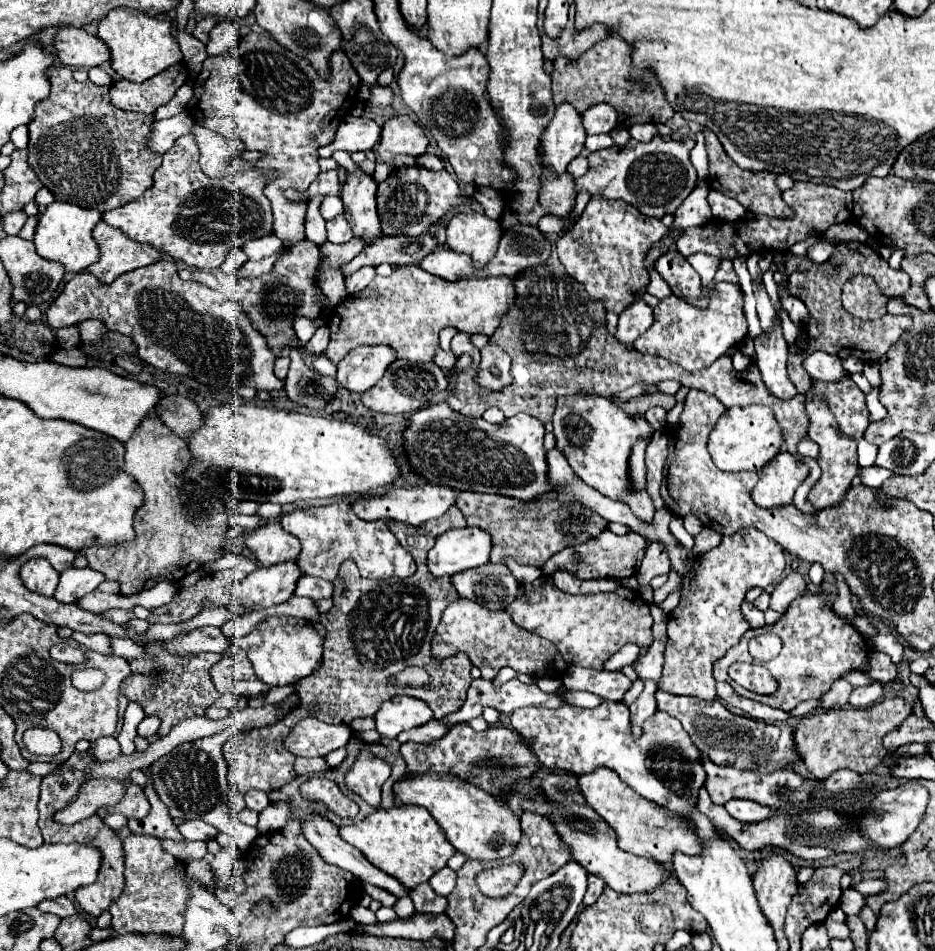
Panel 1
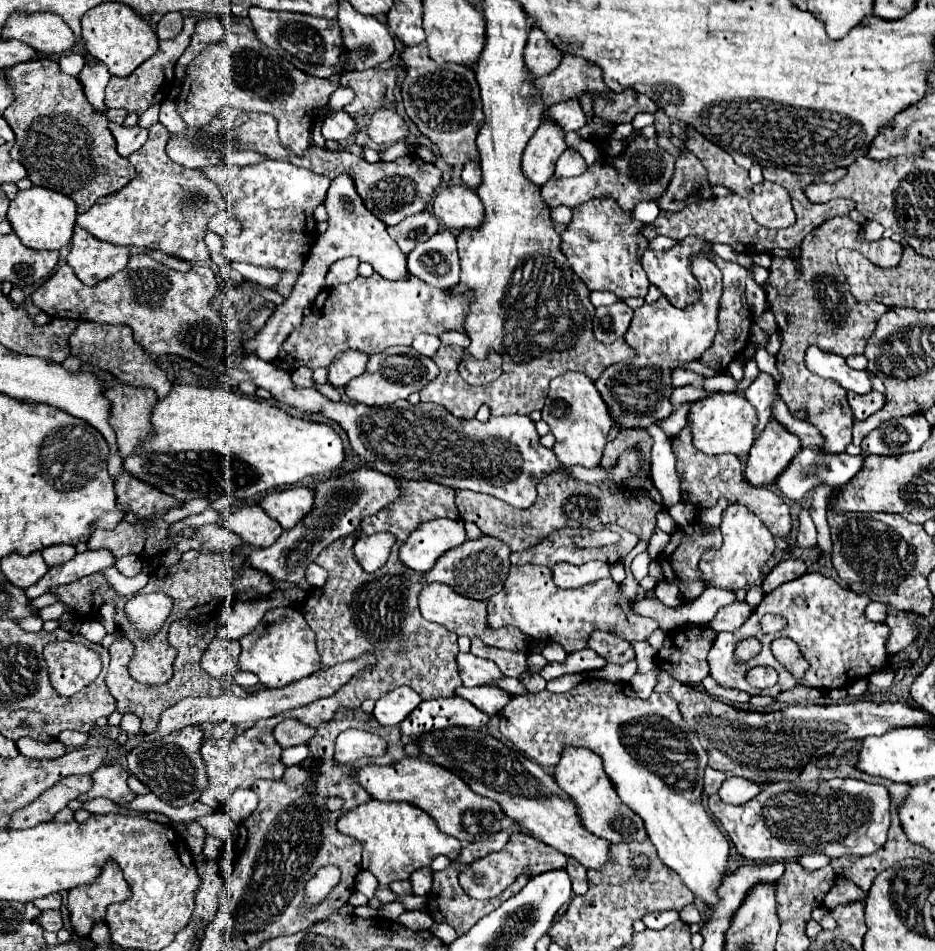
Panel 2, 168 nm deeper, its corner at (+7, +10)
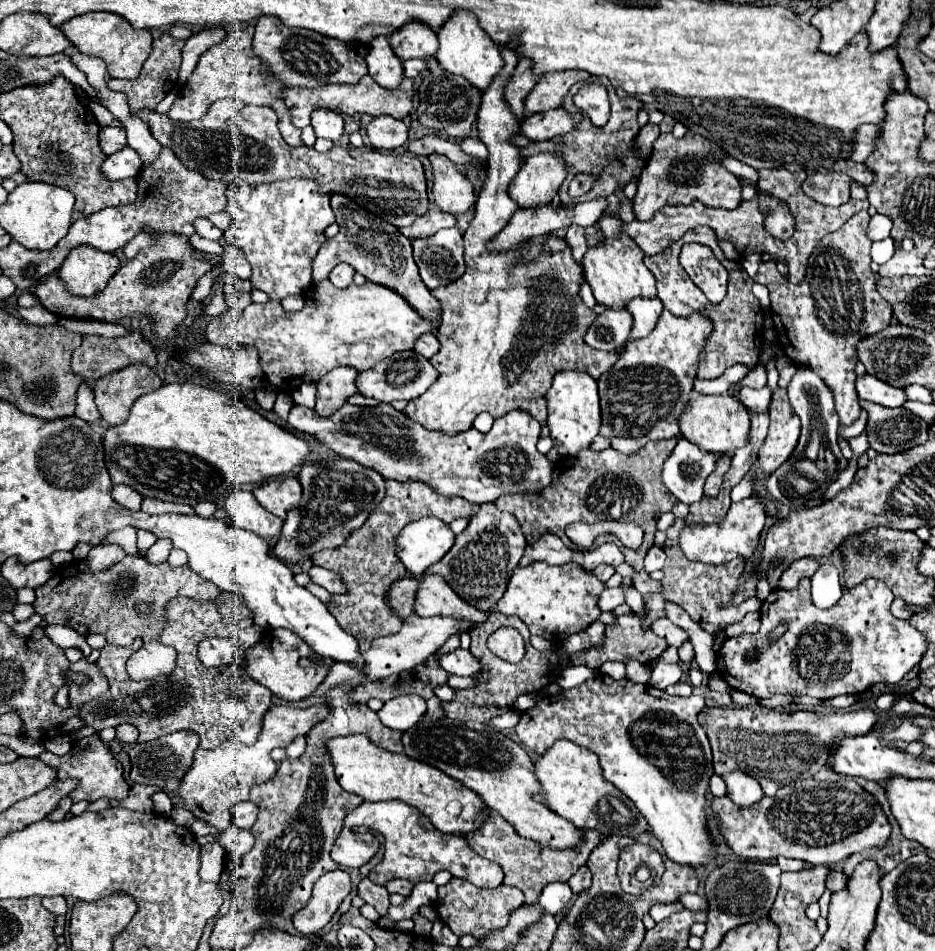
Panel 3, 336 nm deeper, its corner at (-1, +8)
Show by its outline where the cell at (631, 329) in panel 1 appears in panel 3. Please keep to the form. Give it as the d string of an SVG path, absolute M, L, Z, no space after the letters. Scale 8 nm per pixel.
M606 310L586 330L584 342L588 346L594 346L596 350L610 352L626 342L630 328L632 328L632 316L628 314L628 310L618 310L618 312Z

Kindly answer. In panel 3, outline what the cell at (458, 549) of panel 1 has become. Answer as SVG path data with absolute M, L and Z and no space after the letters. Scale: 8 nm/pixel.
M420 518L396 536L396 556L410 574L422 574L454 544L454 532L438 518Z

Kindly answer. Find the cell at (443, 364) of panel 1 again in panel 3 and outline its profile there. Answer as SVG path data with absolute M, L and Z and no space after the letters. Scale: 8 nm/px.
M428 332L428 334L422 334L422 336L416 340L414 350L416 350L420 356L424 356L424 358L432 358L432 356L440 350L440 342L436 340L434 334Z

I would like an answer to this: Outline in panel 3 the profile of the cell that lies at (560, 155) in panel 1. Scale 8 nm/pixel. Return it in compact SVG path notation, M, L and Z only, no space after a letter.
M536 154L526 158L520 174L508 186L508 194L520 208L540 208L552 202L566 178L566 166L556 154Z

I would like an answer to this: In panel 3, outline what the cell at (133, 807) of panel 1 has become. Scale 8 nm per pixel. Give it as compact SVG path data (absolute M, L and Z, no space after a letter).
M92 734L88 738L76 740L72 750L64 756L54 756L50 752L44 752L42 756L38 756L44 764L54 766L56 768L56 776L58 780L62 778L76 778L78 780L78 788L72 790L72 794L68 794L72 798L72 802L94 802L98 798L110 798L110 800L124 800L128 796L130 786L126 784L124 776L122 776L122 764L112 756L112 752L108 750L108 746L100 740L98 734Z

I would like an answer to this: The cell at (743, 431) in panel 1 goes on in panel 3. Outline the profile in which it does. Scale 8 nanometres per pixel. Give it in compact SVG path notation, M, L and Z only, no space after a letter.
M698 396L688 402L684 414L680 414L680 436L696 444L704 452L714 454L732 454L736 448L742 448L748 442L750 414L744 406L732 396Z

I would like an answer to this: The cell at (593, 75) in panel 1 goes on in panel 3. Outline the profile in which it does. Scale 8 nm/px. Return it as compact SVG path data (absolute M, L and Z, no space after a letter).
M564 70L564 72L552 72L538 80L538 84L532 88L532 92L526 96L526 114L546 112L552 108L558 108L562 104L562 98L568 94L570 86L574 82L586 82L590 80L588 72L582 70Z

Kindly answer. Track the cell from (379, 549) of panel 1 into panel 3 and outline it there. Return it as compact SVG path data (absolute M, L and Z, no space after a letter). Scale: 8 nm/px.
M294 476L276 478L276 480L268 480L264 486L256 486L254 496L268 512L284 520L290 508L300 506L302 486Z

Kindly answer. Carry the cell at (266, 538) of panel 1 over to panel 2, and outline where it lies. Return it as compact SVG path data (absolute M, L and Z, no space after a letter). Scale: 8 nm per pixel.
M246 504L240 510L228 512L222 520L232 532L236 532L244 544L266 548L278 540L282 528L276 520L272 520L258 504Z

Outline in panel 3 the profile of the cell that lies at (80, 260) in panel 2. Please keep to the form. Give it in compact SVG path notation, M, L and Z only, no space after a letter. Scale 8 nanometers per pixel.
M90 246L74 248L58 270L58 278L74 296L94 296L104 290L108 280L118 270L120 262L110 252L100 252Z

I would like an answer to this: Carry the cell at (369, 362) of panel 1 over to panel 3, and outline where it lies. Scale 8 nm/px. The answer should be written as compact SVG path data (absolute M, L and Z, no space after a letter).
M334 368L324 378L318 382L318 392L316 392L316 414L320 416L332 416L340 406L346 404L350 396L354 396L356 390L356 380L358 372L354 368Z

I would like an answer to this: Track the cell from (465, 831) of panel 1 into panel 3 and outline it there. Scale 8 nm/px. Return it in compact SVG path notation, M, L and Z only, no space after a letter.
M364 734L332 738L326 746L338 784L352 794L358 794L364 800L400 800L408 806L420 810L430 822L446 834L466 834L482 826L482 822L492 814L488 806L484 806L478 794L472 794L462 782L448 778L444 772L436 770L430 764L414 760L406 754L392 754L388 750L380 750L372 746L372 742Z

